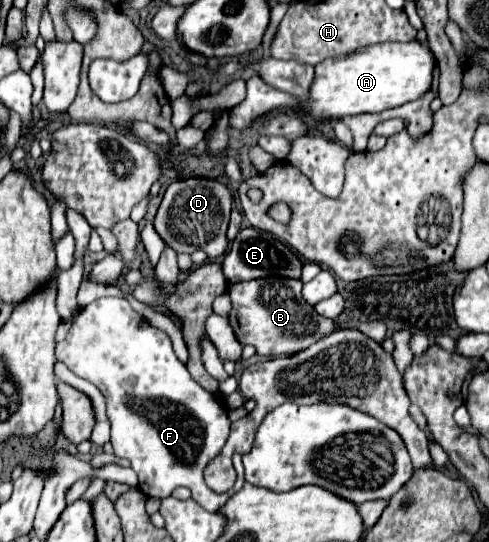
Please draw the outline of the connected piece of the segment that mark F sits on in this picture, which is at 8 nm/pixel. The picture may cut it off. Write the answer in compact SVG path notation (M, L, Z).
M99 298L87 304L67 338L57 344L57 360L95 384L105 396L113 450L131 462L139 476L139 490L147 490L147 496L167 498L177 486L185 486L205 510L219 512L241 490L245 484L241 454L233 454L237 482L231 490L217 494L203 482L203 468L221 452L229 436L227 406L219 394L205 390L189 376L185 364L175 356L169 336L147 324L127 300Z

